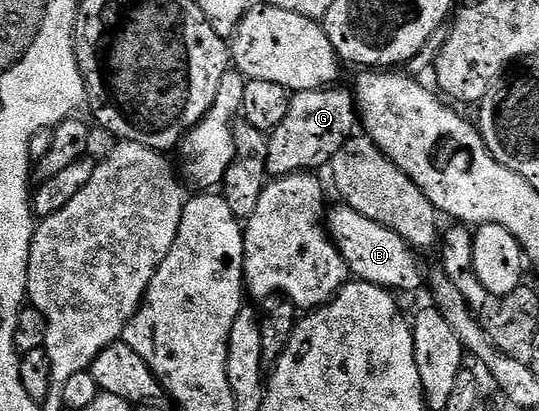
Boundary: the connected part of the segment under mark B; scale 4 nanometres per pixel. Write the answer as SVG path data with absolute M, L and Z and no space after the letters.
M338 205L327 215L327 230L333 244L349 265L349 274L354 280L384 287L390 292L417 291L427 279L427 271L421 268L422 256L409 247L403 237L368 220L361 213L346 205Z

